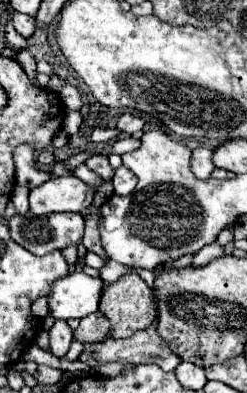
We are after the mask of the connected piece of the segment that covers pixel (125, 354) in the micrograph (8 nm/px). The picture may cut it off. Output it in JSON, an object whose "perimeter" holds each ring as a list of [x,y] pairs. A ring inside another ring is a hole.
{"perimeter":[[[158,318],[148,328],[138,330],[138,334],[132,334],[130,338],[108,338],[100,344],[86,346],[78,360],[88,364],[90,368],[98,368],[104,362],[120,360],[132,364],[158,364],[162,370],[170,372],[182,362],[182,358],[174,354],[172,348],[160,338],[156,324]]]}

